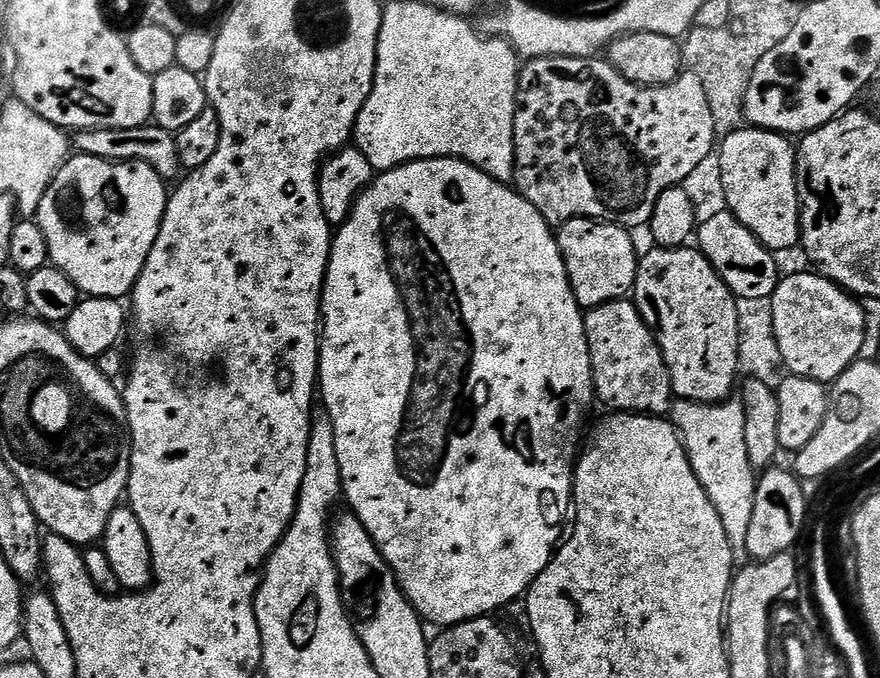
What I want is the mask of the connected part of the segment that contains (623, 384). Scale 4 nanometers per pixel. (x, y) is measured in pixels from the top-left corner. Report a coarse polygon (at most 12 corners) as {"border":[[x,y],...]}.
{"border":[[631,299],[584,312],[592,387],[613,413],[667,417],[662,350]]}

